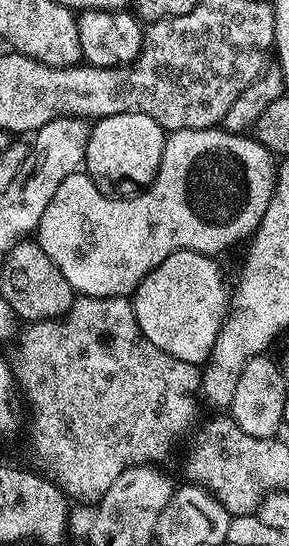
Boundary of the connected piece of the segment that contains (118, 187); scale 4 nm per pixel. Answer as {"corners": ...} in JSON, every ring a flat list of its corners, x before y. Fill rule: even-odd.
{"corners":[[117,114,97,119,90,126,90,139,86,145,85,173,107,196,130,196,139,188,154,181,160,168,167,135,152,116,143,114]]}

